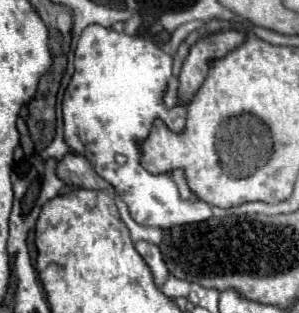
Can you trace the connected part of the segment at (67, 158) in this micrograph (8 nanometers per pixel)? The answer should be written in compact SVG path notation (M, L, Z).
M75 152L65 154L57 162L57 176L67 184L75 188L95 188L103 190L103 180L93 170L91 162L85 156L79 156Z

